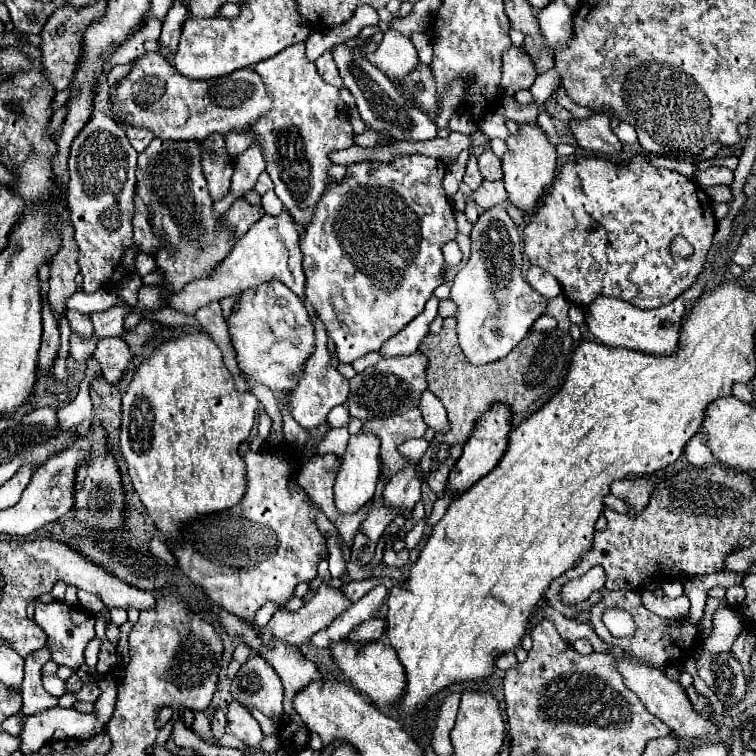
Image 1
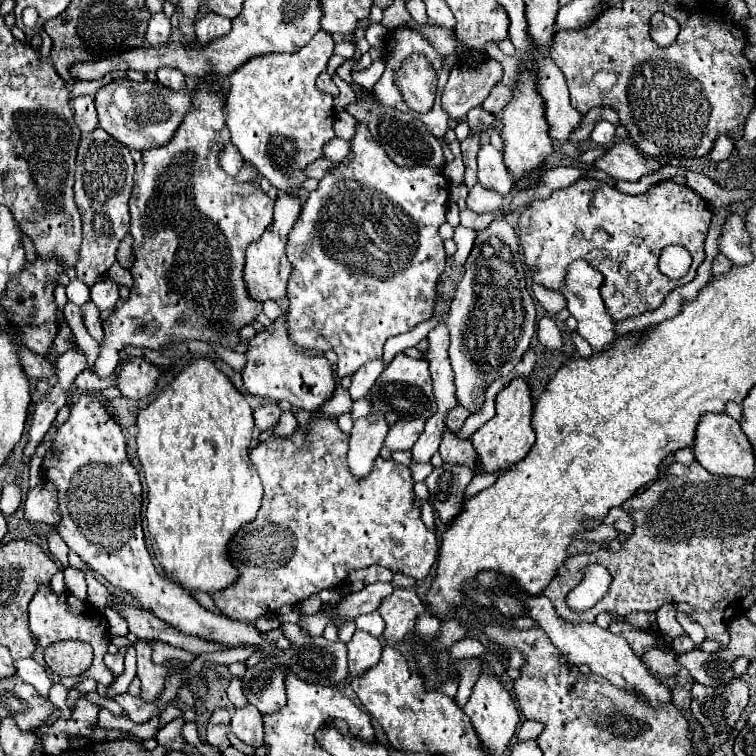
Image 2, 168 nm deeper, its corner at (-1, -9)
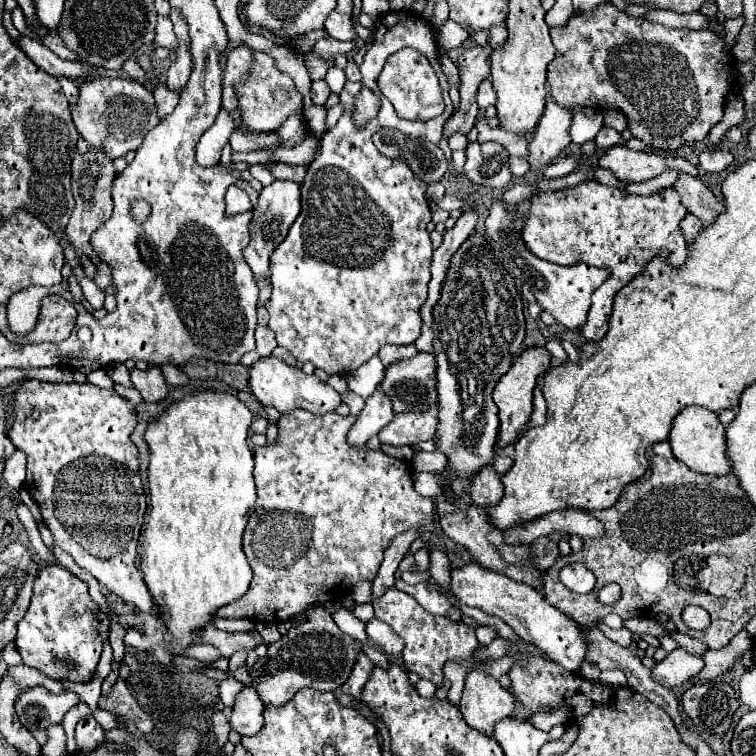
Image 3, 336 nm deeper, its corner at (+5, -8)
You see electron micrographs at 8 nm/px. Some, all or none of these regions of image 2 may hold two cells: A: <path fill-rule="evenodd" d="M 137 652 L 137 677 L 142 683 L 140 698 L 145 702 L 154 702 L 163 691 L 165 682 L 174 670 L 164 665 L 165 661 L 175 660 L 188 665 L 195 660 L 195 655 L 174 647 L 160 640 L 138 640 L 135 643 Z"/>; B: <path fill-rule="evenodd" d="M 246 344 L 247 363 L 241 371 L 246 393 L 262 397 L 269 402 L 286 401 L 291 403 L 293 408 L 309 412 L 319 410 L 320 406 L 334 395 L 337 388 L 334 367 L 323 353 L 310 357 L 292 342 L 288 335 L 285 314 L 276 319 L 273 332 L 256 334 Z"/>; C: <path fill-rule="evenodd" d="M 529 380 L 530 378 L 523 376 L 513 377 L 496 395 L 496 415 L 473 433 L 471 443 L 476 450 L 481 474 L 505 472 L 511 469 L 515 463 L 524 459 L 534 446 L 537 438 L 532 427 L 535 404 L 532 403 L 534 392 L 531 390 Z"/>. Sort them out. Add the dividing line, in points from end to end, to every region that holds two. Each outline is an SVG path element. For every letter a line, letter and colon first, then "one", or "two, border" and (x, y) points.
A: two, border (147, 640), (146, 642), (151, 648), (151, 660), (156, 664), (163, 664)
B: one
C: one

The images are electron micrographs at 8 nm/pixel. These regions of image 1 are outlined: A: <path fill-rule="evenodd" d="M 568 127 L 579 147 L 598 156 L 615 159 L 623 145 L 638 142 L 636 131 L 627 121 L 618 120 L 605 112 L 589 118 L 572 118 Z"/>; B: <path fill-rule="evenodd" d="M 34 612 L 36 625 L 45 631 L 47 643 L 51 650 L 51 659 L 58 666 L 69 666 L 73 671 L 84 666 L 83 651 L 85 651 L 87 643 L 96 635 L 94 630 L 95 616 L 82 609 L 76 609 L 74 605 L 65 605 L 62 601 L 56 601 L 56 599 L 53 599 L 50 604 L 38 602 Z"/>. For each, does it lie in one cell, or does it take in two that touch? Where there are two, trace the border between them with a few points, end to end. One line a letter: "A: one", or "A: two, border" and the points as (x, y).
A: two, border (612, 117), (610, 121), (611, 130), (622, 145)
B: one

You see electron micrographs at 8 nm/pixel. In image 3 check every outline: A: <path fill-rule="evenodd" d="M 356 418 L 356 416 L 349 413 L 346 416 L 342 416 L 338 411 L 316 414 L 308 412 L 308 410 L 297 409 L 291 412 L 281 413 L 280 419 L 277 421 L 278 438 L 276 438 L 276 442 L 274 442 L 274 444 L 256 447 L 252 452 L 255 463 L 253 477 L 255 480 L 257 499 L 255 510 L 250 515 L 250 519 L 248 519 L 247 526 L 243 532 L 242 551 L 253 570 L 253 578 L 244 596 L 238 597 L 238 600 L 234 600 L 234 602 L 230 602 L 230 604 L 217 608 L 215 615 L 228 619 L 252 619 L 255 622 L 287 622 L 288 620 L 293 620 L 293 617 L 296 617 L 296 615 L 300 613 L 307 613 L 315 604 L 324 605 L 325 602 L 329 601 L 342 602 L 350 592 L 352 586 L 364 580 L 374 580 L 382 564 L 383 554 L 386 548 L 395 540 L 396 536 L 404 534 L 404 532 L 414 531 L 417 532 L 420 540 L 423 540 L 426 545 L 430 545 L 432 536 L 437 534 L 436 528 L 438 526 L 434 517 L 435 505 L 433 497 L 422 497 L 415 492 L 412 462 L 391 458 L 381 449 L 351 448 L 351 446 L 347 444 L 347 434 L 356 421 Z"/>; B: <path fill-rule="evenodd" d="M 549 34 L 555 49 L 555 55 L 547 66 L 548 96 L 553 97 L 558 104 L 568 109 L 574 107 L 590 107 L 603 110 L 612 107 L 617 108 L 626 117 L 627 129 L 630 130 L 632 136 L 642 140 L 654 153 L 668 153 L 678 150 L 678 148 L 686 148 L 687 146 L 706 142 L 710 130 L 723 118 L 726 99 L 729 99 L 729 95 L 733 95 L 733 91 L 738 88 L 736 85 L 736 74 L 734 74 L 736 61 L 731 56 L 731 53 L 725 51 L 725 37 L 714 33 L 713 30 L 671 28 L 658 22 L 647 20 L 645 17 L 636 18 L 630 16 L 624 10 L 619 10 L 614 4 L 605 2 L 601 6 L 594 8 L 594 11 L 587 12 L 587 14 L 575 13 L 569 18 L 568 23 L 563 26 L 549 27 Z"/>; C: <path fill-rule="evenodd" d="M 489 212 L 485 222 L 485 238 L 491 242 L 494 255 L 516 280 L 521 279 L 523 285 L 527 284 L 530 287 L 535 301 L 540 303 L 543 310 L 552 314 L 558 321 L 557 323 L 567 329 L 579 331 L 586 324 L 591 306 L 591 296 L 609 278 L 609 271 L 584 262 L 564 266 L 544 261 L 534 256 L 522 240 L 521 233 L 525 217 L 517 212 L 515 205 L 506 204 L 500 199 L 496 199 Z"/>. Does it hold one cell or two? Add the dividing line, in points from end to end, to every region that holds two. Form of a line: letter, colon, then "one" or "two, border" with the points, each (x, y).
A: one
B: one
C: one

